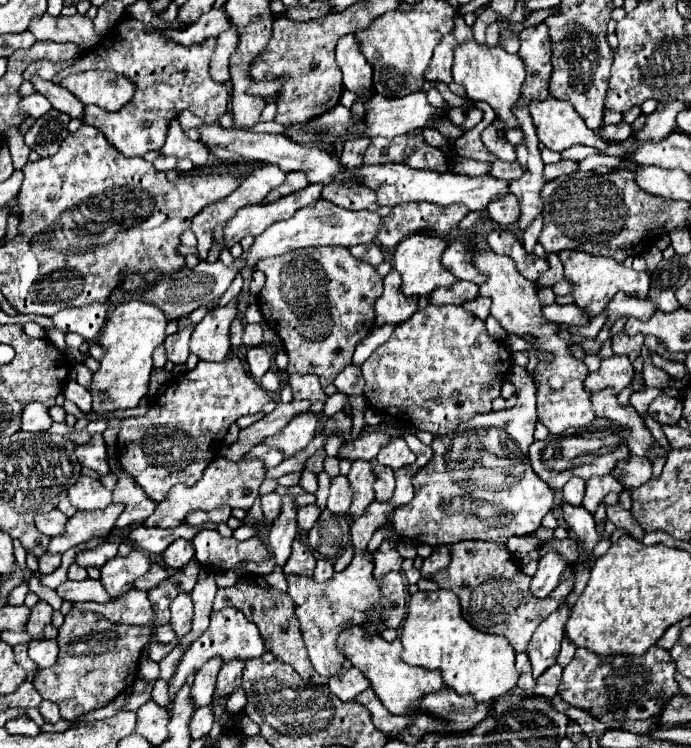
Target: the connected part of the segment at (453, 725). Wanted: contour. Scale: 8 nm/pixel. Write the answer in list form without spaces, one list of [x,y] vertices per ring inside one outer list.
[[[452,688],[438,694],[428,694],[416,704],[418,710],[432,712],[436,718],[446,720],[448,732],[466,732],[474,728],[478,720],[484,720],[490,714],[492,706],[494,700],[478,704],[476,700],[470,700],[470,696],[458,696]]]

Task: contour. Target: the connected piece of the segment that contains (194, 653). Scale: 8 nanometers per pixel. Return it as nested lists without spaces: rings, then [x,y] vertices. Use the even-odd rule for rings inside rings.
[[[222,608],[218,612],[212,612],[210,616],[210,628],[198,638],[192,642],[192,646],[184,652],[182,660],[178,662],[178,668],[168,684],[168,696],[170,696],[170,702],[166,706],[166,710],[172,708],[172,702],[174,702],[174,696],[176,692],[184,686],[184,682],[188,680],[188,676],[196,674],[198,668],[202,668],[202,664],[206,664],[206,660],[212,660],[214,656],[218,656],[222,662],[228,662],[232,658],[242,658],[242,660],[250,660],[250,658],[258,658],[266,652],[264,648],[264,642],[260,638],[260,632],[258,628],[246,620],[246,616],[242,612],[238,612],[236,608]]]

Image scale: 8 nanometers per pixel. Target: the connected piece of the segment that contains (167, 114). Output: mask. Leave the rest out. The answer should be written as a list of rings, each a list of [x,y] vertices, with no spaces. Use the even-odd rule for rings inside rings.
[[[124,16],[92,50],[56,74],[54,82],[84,70],[112,70],[130,78],[136,86],[134,100],[116,112],[84,110],[84,124],[98,128],[106,140],[126,158],[144,156],[146,152],[162,148],[170,120],[174,120],[182,110],[190,110],[204,122],[216,122],[216,118],[226,112],[230,98],[228,88],[210,76],[210,58],[214,48],[216,38],[208,38],[194,46],[180,46],[172,40],[166,40],[162,34],[146,34],[142,22]]]

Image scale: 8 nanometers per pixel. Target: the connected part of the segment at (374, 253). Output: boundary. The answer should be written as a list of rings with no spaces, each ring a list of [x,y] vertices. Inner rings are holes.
[[[358,244],[354,248],[350,248],[352,256],[358,258],[358,260],[366,260],[368,264],[372,264],[374,268],[380,266],[384,262],[384,256],[382,256],[382,250],[378,244],[370,244],[370,246],[364,246],[364,244]]]

